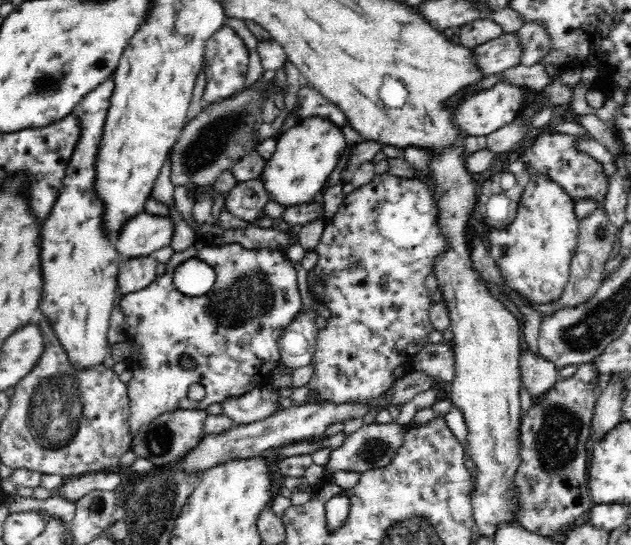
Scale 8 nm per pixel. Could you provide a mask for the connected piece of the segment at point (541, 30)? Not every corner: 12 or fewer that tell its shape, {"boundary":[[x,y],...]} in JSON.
{"boundary":[[543,20],[523,24],[521,65],[533,66],[552,48]]}

